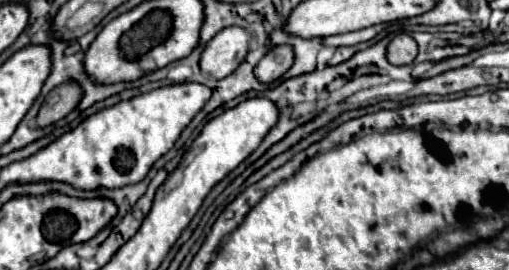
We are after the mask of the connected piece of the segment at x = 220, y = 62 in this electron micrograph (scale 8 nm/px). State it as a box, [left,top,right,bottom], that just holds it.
[201,25,251,79]

